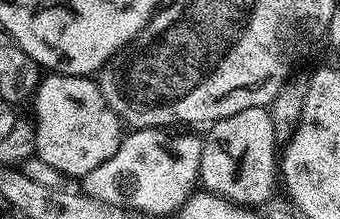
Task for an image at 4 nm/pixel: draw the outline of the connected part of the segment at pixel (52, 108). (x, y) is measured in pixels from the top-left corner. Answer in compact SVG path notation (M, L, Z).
M49 74L37 85L35 95L32 97L32 119L35 121L35 155L43 158L47 166L55 166L55 170L61 172L62 177L80 178L87 175L95 166L103 166L115 150L119 150L123 135L123 121L117 117L115 110L107 106L107 98L103 98L101 87L96 79L87 76L62 76Z

